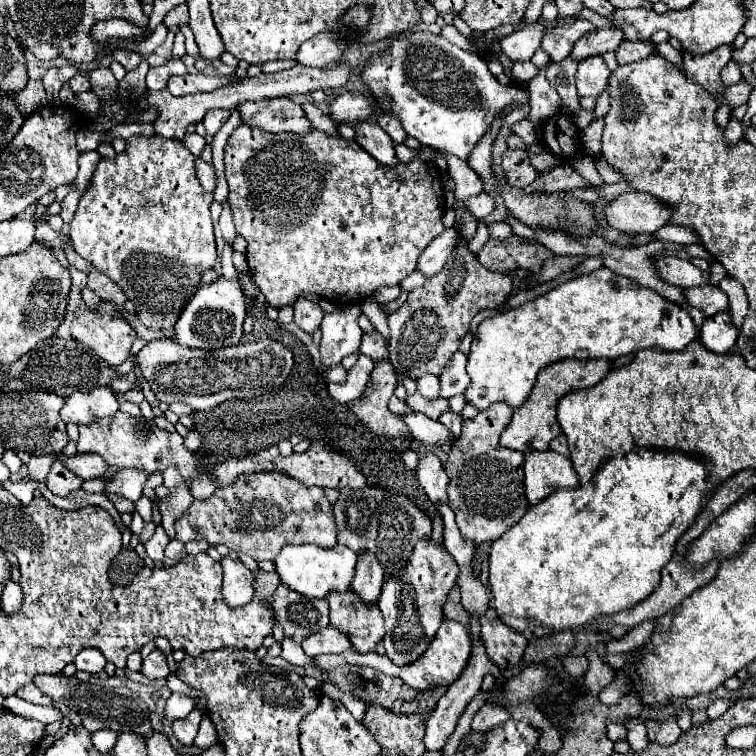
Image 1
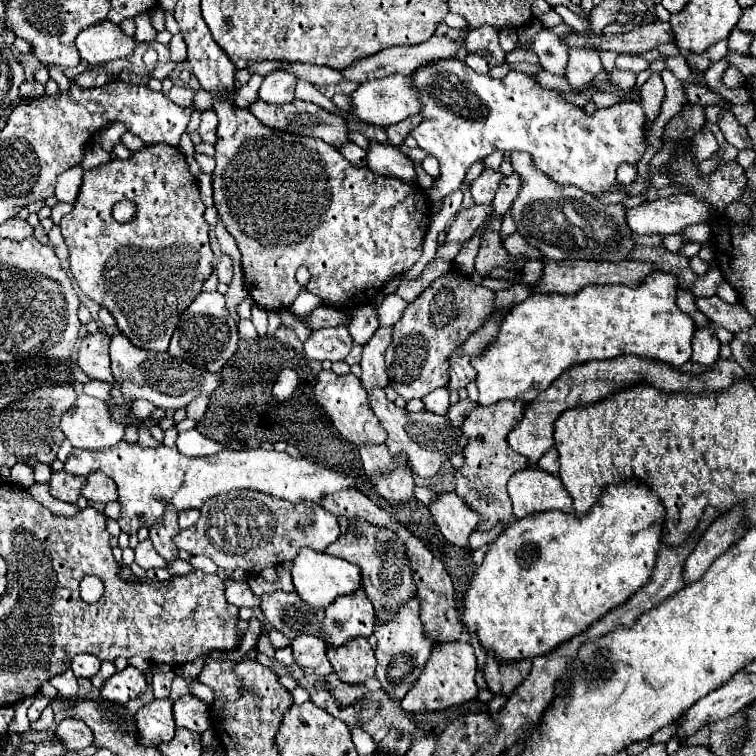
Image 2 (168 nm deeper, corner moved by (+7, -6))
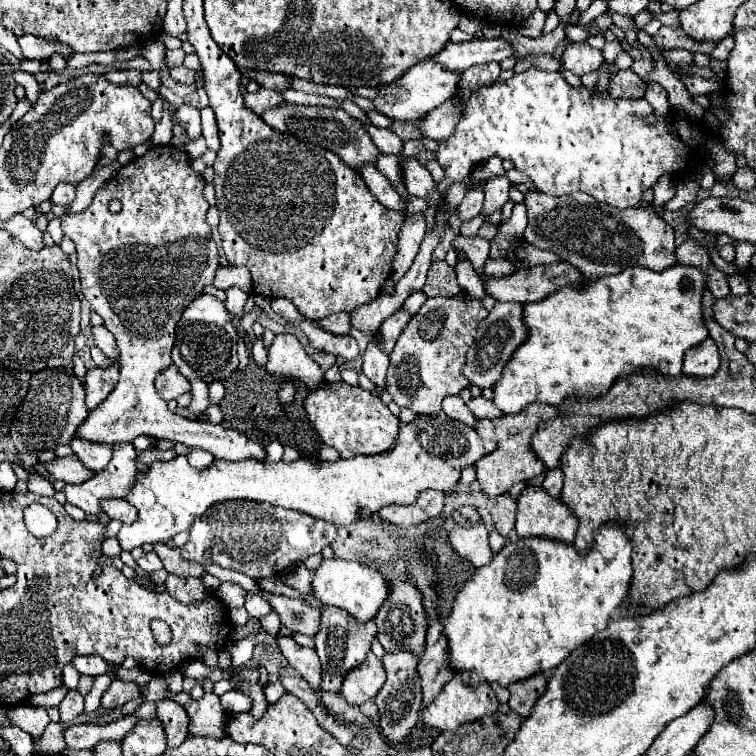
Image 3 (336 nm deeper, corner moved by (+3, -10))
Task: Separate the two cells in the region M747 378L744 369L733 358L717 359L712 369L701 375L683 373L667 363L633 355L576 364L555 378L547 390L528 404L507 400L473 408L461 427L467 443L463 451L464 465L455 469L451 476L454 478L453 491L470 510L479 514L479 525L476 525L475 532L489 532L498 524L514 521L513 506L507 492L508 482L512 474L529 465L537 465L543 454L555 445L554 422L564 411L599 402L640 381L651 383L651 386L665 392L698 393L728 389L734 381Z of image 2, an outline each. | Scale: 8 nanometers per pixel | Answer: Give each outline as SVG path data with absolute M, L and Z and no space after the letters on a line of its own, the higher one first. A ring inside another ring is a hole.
M633 355L576 364L560 374L559 378L555 378L550 387L538 394L536 399L525 404L522 418L508 433L508 447L517 454L525 456L529 465L537 465L543 454L555 445L554 422L564 411L599 402L600 399L607 398L612 393L640 381L651 383L651 386L665 392L698 393L700 391L728 389L734 381L747 378L744 369L733 358L729 360L717 359L712 369L701 375L683 373L667 363L657 362L653 359L642 359Z
M516 400L500 401L490 406L477 405L462 424L462 435L467 438L464 465L455 469L451 477L454 478L454 493L470 510L479 514L475 532L489 532L498 524L512 523L515 519L507 485L512 474L528 467L529 462L508 447L507 437L522 418L524 407L525 403Z

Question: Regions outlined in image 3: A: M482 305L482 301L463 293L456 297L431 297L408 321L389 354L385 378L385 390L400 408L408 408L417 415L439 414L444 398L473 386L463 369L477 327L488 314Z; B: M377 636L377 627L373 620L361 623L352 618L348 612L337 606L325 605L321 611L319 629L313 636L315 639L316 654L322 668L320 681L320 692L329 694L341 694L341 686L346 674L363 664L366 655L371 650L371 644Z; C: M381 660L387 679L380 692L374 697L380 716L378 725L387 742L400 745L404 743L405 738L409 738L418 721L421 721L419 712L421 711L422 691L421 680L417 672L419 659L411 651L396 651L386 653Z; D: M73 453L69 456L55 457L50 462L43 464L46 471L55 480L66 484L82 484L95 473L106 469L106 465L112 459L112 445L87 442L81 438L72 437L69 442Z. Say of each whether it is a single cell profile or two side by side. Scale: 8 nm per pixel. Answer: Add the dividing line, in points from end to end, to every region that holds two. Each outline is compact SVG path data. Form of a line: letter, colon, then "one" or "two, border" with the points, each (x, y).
A: one
B: one
C: one
D: two, border (73, 452), (89, 469), (95, 472)

